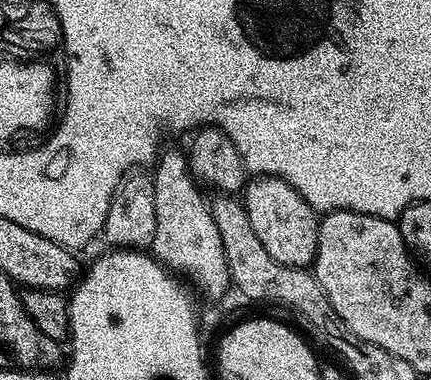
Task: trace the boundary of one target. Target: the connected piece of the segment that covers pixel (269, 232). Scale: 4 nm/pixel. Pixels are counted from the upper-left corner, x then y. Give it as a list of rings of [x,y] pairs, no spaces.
[[[275,175],[251,178],[244,188],[241,201],[246,207],[248,222],[256,232],[256,238],[263,243],[264,249],[268,249],[269,255],[276,257],[276,261],[280,261],[280,265],[309,268],[313,264],[318,244],[320,215],[312,209],[312,205],[308,205],[308,201],[304,201],[304,197],[300,197],[300,193],[296,193],[296,189],[292,189],[292,185],[288,185],[288,181],[278,179]]]

